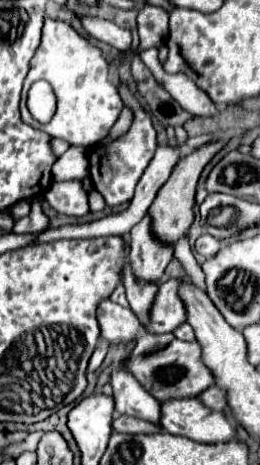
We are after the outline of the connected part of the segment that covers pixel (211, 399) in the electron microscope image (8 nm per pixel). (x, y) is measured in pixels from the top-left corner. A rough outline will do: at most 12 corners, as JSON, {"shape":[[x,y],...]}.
{"shape":[[210,386],[198,400],[210,410],[226,408],[222,390]]}

